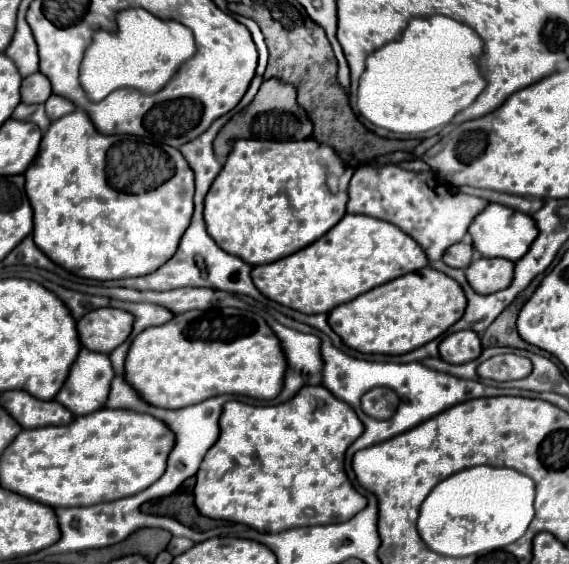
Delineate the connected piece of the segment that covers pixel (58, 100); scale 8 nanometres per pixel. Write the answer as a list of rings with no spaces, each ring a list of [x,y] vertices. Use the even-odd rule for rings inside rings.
[[[52,95],[52,97],[46,101],[46,115],[48,115],[52,121],[54,121],[54,119],[60,119],[60,117],[72,113],[72,111],[76,111],[74,103],[70,103],[68,99],[64,99],[64,97],[60,97],[60,95]]]

